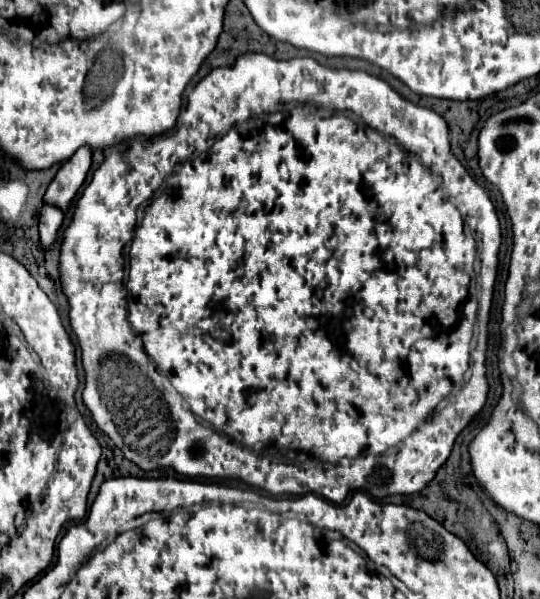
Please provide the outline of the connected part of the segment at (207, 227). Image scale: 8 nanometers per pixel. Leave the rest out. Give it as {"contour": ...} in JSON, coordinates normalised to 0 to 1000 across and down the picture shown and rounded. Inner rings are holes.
{"contour":[[[450,90],[450,93],[443,93],[443,97],[439,97],[439,104],[435,104],[435,107],[431,107],[431,110],[420,110],[420,114],[398,114],[398,117],[391,117],[391,120],[387,120],[387,124],[383,124],[383,127],[380,127],[380,130],[376,130],[376,134],[372,134],[372,137],[369,137],[369,140],[365,140],[365,144],[361,144],[361,147],[357,147],[357,145],[356,145],[356,144],[350,144],[350,142],[348,142],[348,144],[346,144],[346,145],[344,145],[344,149],[343,149],[343,152],[341,152],[341,155],[339,155],[339,159],[337,159],[337,175],[335,175],[335,184],[333,184],[333,190],[331,190],[331,194],[330,194],[330,199],[328,199],[328,205],[326,205],[326,210],[324,210],[324,214],[320,214],[320,215],[319,215],[319,217],[317,217],[317,219],[313,219],[313,220],[309,220],[309,222],[306,222],[306,227],[291,227],[291,230],[265,230],[265,229],[261,229],[261,227],[254,227],[254,229],[250,229],[250,230],[243,230],[243,232],[235,232],[235,234],[231,234],[231,235],[228,235],[228,237],[222,237],[222,239],[220,239],[220,240],[217,240],[217,242],[213,242],[213,244],[207,244],[207,245],[204,245],[204,249],[206,249],[206,250],[209,250],[209,252],[207,252],[207,254],[206,254],[206,260],[202,260],[202,264],[198,264],[198,267],[194,267],[194,270],[191,270],[191,274],[187,274],[187,277],[183,277],[183,280],[180,280],[180,287],[176,287],[176,290],[172,290],[172,301],[169,301],[169,307],[165,307],[165,311],[161,311],[161,314],[157,314],[157,317],[154,317],[154,327],[150,327],[150,331],[146,331],[146,337],[143,337],[143,347],[139,347],[139,357],[135,357],[135,367],[131,367],[131,374],[128,374],[128,381],[124,381],[124,384],[120,384],[120,391],[117,391],[117,404],[113,404],[113,431],[109,431],[109,447],[113,447],[113,474],[117,474],[117,487],[120,487],[120,491],[124,491],[124,497],[128,497],[128,511],[131,511],[131,514],[128,514],[128,531],[131,531],[131,548],[135,548],[135,541],[139,541],[139,548],[143,548],[143,551],[139,551],[139,548],[135,548],[135,554],[143,554],[143,564],[146,564],[146,578],[150,578],[150,588],[154,588],[154,594],[150,594],[150,601],[154,601],[154,614],[157,614],[157,634],[161,634],[161,638],[157,638],[157,651],[154,651],[154,671],[157,671],[157,678],[161,678],[161,681],[165,681],[165,684],[169,684],[169,691],[172,691],[172,701],[176,701],[176,705],[180,705],[180,711],[183,711],[183,715],[187,715],[187,718],[191,718],[191,721],[194,721],[194,725],[198,725],[198,728],[202,728],[202,731],[206,731],[206,735],[209,735],[209,738],[213,738],[213,745],[217,745],[217,748],[224,748],[224,755],[228,755],[228,758],[231,758],[231,765],[235,765],[235,768],[243,768],[243,771],[250,771],[250,775],[254,775],[254,778],[257,778],[257,781],[265,781],[265,785],[291,785],[291,781],[309,781],[309,778],[317,778],[317,781],[324,781],[324,788],[331,788],[331,791],[339,791],[339,795],[346,795],[346,798],[446,798],[446,801],[450,801],[450,805],[457,805],[457,808],[465,808],[465,811],[476,811],[476,815],[487,815],[487,818],[494,818],[494,821],[498,821],[498,825],[506,825],[506,828],[513,828],[513,825],[572,825],[572,821],[580,821],[580,825],[587,825],[587,828],[598,828],[598,831],[606,831],[606,835],[613,835],[613,838],[620,838],[620,841],[631,841],[631,838],[635,838],[635,835],[639,835],[639,828],[643,828],[643,825],[646,825],[646,821],[654,821],[654,818],[680,818],[680,825],[687,825],[687,828],[691,828],[691,831],[709,831],[709,828],[724,828],[724,825],[765,825],[765,821],[776,821],[776,818],[783,818],[783,815],[787,815],[787,811],[791,811],[791,805],[794,805],[794,801],[802,801],[802,795],[806,795],[806,788],[809,788],[809,781],[813,781],[813,778],[817,778],[817,775],[820,775],[820,771],[824,771],[824,768],[828,768],[828,765],[831,765],[831,758],[835,758],[835,748],[839,748],[839,738],[843,738],[843,731],[846,731],[846,725],[850,725],[850,721],[854,721],[854,718],[857,718],[857,715],[861,715],[861,711],[865,711],[865,708],[869,708],[869,701],[872,701],[872,698],[876,698],[876,694],[880,694],[880,691],[883,691],[883,688],[887,688],[887,684],[891,684],[891,681],[894,681],[894,674],[898,674],[898,668],[902,668],[902,634],[898,634],[898,568],[902,568],[902,534],[906,534],[906,514],[909,514],[909,497],[913,497],[913,471],[917,471],[917,457],[920,457],[920,417],[924,417],[924,407],[928,407],[928,381],[924,381],[924,364],[922,364],[922,361],[920,361],[920,354],[919,354],[919,351],[917,351],[917,344],[915,344],[915,342],[913,342],[913,339],[911,339],[911,336],[909,336],[909,332],[907,332],[907,331],[906,331],[906,327],[904,327],[904,324],[898,324],[898,317],[894,317],[894,314],[891,314],[891,311],[883,311],[883,307],[880,307],[880,304],[876,304],[876,297],[872,297],[872,294],[869,294],[869,290],[865,290],[865,284],[861,284],[861,280],[857,280],[857,277],[854,277],[854,270],[850,270],[850,267],[846,267],[846,264],[843,264],[843,260],[839,260],[839,257],[835,257],[835,247],[831,247],[831,217],[828,217],[828,207],[824,207],[824,200],[820,200],[820,197],[817,197],[817,194],[813,194],[813,190],[806,190],[806,187],[802,187],[802,184],[791,184],[791,180],[780,180],[780,177],[769,177],[769,174],[761,174],[761,170],[754,170],[754,167],[750,167],[750,164],[746,164],[746,160],[743,160],[743,157],[735,157],[735,154],[731,154],[731,150],[728,150],[728,147],[724,147],[724,144],[720,144],[720,140],[717,140],[717,137],[713,137],[713,134],[706,134],[706,130],[694,130],[694,127],[687,127],[687,124],[680,124],[680,120],[665,120],[665,117],[617,117],[617,114],[606,114],[606,110],[594,110],[594,107],[591,107],[591,104],[583,104],[583,100],[580,100],[580,97],[543,97],[543,100],[506,100],[506,97],[498,97],[498,93],[491,93],[491,90]],[[506,177],[513,177],[513,184],[509,184],[509,187],[502,187],[502,190],[498,190],[498,184],[502,184],[502,180],[506,180]],[[617,184],[643,184],[643,187],[654,187],[654,190],[657,190],[657,194],[665,194],[665,197],[657,197],[657,200],[650,200],[650,197],[643,197],[643,190],[617,190]],[[713,227],[728,227],[728,230],[731,230],[731,234],[735,234],[735,237],[739,237],[739,240],[743,240],[743,244],[746,244],[746,247],[750,247],[750,250],[754,250],[754,254],[761,254],[761,257],[750,257],[750,250],[743,250],[743,244],[735,244],[735,237],[728,237],[728,230],[713,230]],[[287,317],[294,317],[294,327],[287,327],[287,331],[283,331],[283,334],[280,334],[280,337],[276,337],[276,341],[272,341],[272,344],[269,344],[269,361],[265,361],[265,367],[261,367],[261,374],[257,374],[257,377],[254,377],[254,344],[261,344],[261,341],[265,341],[265,337],[272,337],[272,336],[274,336],[274,334],[278,334],[278,332],[280,332],[280,327],[283,327],[283,324],[287,324]],[[239,404],[243,404],[243,417],[239,417],[239,471],[235,471],[235,481],[233,481],[233,477],[231,477],[231,472],[230,472],[230,471],[231,471],[231,469],[230,469],[230,464],[228,464],[228,462],[230,462],[230,457],[231,457],[231,441],[235,441],[235,427],[231,427],[231,421],[228,421],[228,414],[231,414],[231,411],[235,411],[235,407],[239,407]]]}

